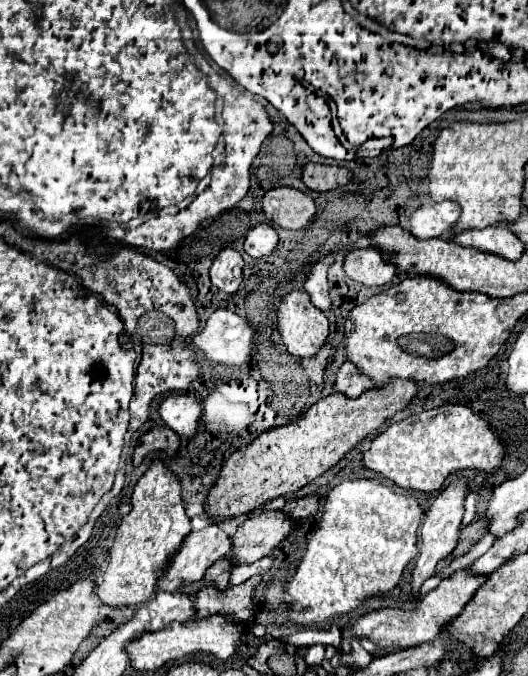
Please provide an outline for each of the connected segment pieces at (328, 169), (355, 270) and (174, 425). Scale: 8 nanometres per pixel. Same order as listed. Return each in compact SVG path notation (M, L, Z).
M306 163L302 167L302 181L312 191L330 191L342 187L350 179L350 169L338 165L320 165L320 163Z
M352 249L344 257L344 273L368 287L380 287L392 281L396 267L388 263L378 249Z
M180 393L162 399L158 413L172 431L176 431L178 435L192 437L196 433L196 423L202 415L202 407L194 395Z

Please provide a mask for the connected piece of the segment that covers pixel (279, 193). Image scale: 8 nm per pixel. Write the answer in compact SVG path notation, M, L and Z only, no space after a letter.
M274 187L262 197L262 211L268 221L284 229L302 229L316 213L310 195L294 187Z

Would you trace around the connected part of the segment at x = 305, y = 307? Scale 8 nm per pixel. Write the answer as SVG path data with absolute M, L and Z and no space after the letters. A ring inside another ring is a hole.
M304 289L284 295L276 317L282 343L294 357L312 357L328 337L328 317L312 305Z

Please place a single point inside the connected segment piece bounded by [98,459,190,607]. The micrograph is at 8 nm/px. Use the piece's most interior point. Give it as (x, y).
(153, 530)

